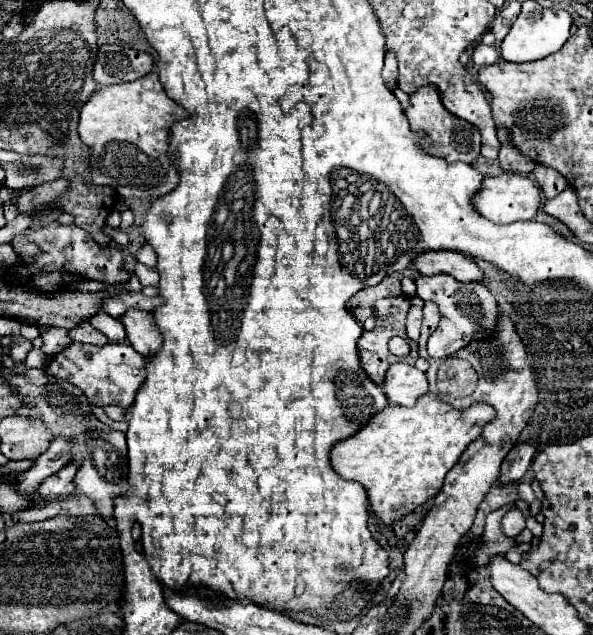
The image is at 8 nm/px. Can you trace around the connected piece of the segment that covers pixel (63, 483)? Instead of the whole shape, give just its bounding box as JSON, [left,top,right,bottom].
[39,464,77,498]

